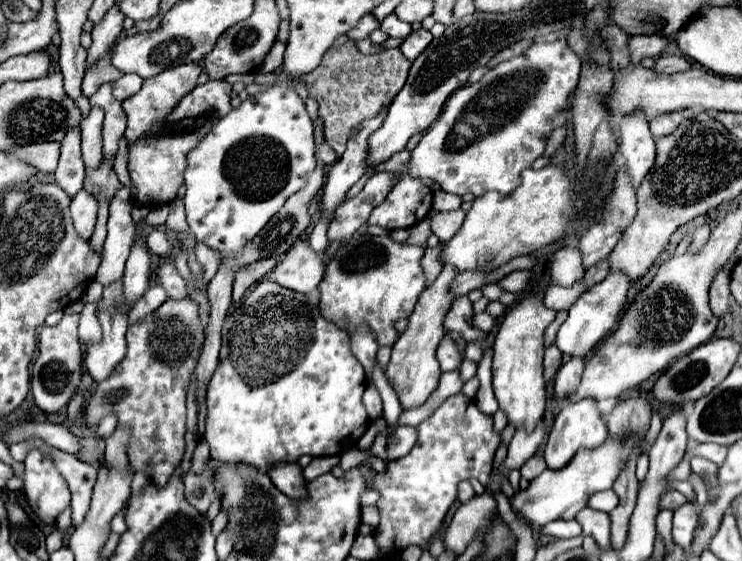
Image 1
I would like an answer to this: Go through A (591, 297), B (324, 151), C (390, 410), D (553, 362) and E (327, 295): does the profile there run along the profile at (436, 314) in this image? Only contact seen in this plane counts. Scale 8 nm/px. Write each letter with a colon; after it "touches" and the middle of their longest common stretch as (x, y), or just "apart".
A: apart
B: apart
C: touches (393, 390)
D: apart
E: touches (415, 302)

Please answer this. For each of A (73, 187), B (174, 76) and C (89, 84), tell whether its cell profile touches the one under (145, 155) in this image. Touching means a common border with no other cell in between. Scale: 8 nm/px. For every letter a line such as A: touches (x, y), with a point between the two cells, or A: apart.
A: apart
B: touches (166, 118)
C: apart

